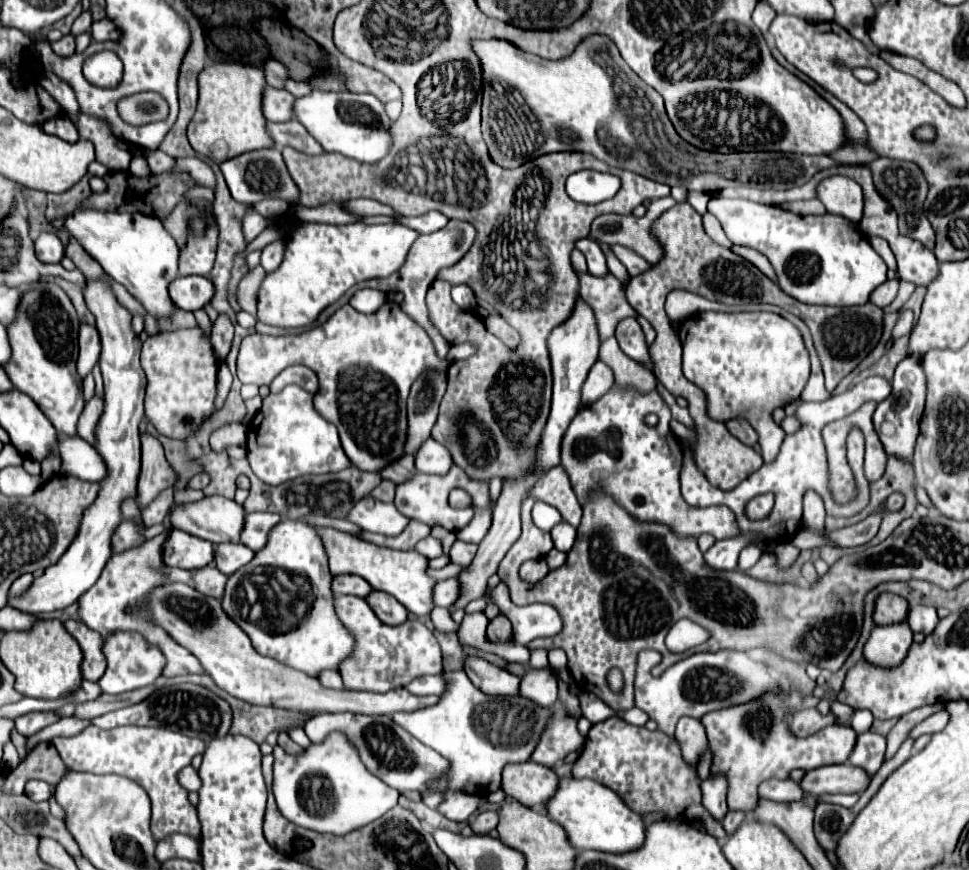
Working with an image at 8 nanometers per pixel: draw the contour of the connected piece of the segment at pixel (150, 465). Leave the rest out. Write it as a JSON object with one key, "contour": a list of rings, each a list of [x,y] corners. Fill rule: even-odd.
{"contour":[[[149,432],[141,434],[141,474],[139,474],[139,496],[137,504],[147,506],[161,490],[173,486],[175,472],[165,460],[161,442]]]}

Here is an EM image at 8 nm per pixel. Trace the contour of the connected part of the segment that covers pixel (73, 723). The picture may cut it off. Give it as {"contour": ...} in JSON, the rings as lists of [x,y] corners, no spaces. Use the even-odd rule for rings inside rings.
{"contour":[[[61,718],[57,720],[55,724],[43,728],[39,734],[31,736],[31,748],[37,744],[37,742],[47,742],[51,740],[53,736],[57,734],[65,734],[65,736],[73,736],[73,734],[79,734],[83,728],[87,728],[91,722],[89,720],[77,720],[77,718]]]}

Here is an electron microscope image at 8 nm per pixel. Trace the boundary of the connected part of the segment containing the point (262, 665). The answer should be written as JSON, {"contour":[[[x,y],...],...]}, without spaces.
{"contour":[[[181,582],[159,586],[149,596],[149,606],[153,612],[153,620],[161,628],[165,628],[165,632],[171,634],[171,638],[177,644],[187,648],[201,662],[203,670],[213,678],[213,682],[221,690],[229,692],[239,700],[295,712],[355,712],[375,716],[391,716],[395,712],[411,712],[437,704],[437,696],[415,696],[409,694],[405,688],[389,690],[385,694],[357,690],[327,690],[319,686],[317,678],[255,652],[247,634],[239,630],[239,626],[231,622],[231,618],[227,618],[221,600],[199,594],[199,590],[195,590],[193,586]]]}

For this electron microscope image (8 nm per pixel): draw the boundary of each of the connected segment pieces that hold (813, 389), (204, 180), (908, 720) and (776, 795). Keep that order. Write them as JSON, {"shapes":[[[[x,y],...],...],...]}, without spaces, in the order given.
{"shapes":[[[[813,344],[807,346],[809,350],[809,356],[811,356],[811,376],[801,392],[801,400],[813,400],[813,402],[819,402],[819,400],[827,400],[831,398],[831,392],[827,392],[825,384],[823,384],[823,372],[821,372],[821,364],[819,364],[819,358],[815,354],[815,348]]],[[[179,158],[177,170],[187,170],[197,180],[199,186],[207,186],[207,188],[215,186],[213,170],[205,162],[201,162],[199,158]]],[[[923,706],[923,708],[917,708],[913,712],[901,716],[899,722],[893,726],[893,730],[887,734],[887,758],[885,760],[889,760],[889,758],[895,756],[895,752],[907,740],[907,736],[909,736],[909,732],[911,732],[913,726],[917,726],[919,722],[923,722],[927,716],[931,716],[935,712],[937,712],[935,706]]],[[[767,780],[759,786],[759,796],[773,802],[799,802],[803,800],[803,790],[793,780]]]]}

